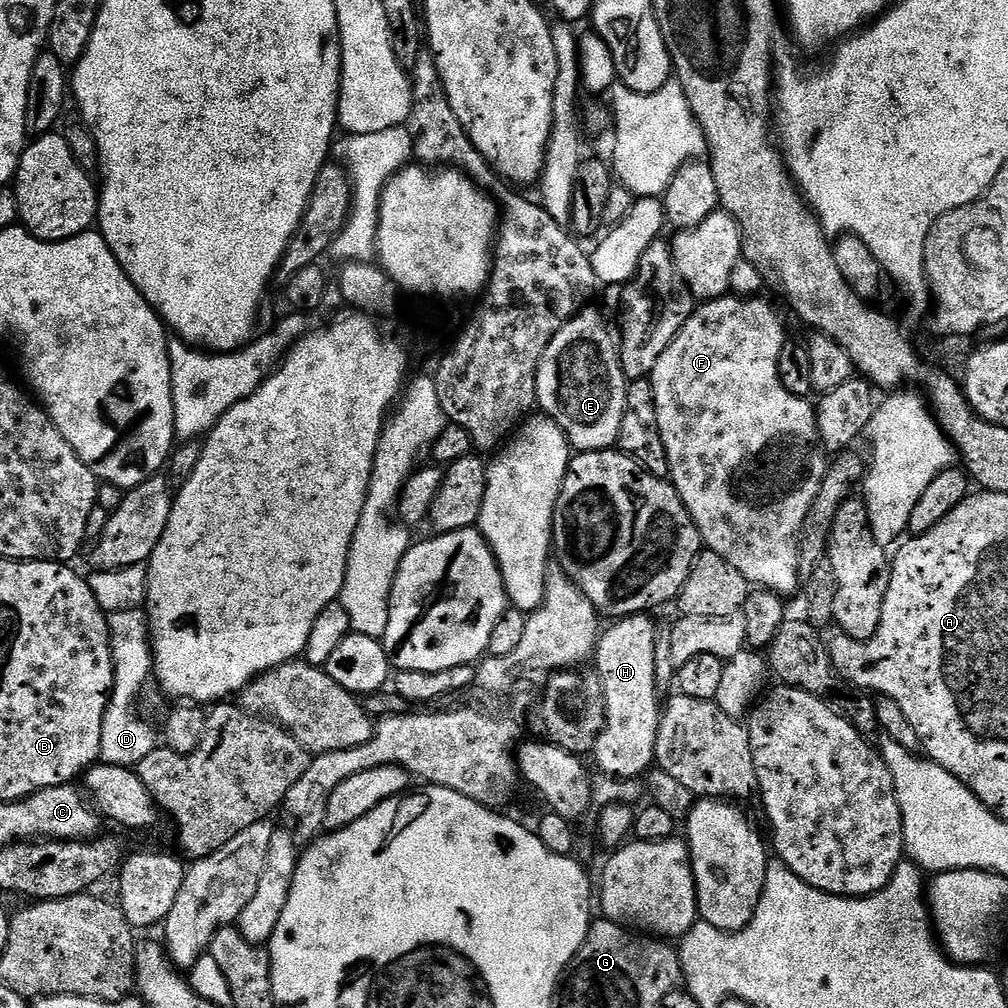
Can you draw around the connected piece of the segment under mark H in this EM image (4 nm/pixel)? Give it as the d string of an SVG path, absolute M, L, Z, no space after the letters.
M637 614L635 616L626 616L617 619L615 622L603 629L600 633L600 639L596 641L596 651L594 653L594 671L600 675L600 681L602 682L602 690L604 691L604 729L598 734L596 739L596 745L592 747L591 755L596 756L596 764L601 768L603 775L608 778L615 778L617 780L636 780L640 778L640 775L647 770L648 767L653 767L656 758L656 743L658 742L658 726L660 725L660 717L662 715L662 696L658 691L658 685L656 682L656 637L658 635L658 629L656 624L651 620L651 615Z

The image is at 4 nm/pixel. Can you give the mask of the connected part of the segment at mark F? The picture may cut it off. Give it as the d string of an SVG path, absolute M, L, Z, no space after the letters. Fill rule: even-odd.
M729 294L719 296L717 300L705 300L692 313L691 318L682 326L682 330L674 338L674 342L658 358L658 366L654 366L651 374L652 389L658 414L658 428L662 434L668 454L668 473L670 483L680 495L680 501L688 508L696 529L700 531L700 539L707 551L718 554L734 566L746 578L749 585L769 588L769 593L785 598L796 587L802 584L800 578L800 532L804 529L806 514L818 498L818 490L822 486L822 478L828 472L830 463L826 449L820 438L820 427L816 421L816 408L808 405L803 396L790 394L780 377L780 359L786 347L784 340L784 320L776 313L776 308L768 300L762 300L759 295L737 296Z

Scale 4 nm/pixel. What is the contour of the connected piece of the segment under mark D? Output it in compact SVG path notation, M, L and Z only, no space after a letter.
M140 608L107 613L108 633L112 639L114 686L108 699L108 709L102 722L100 760L105 764L135 769L158 747L158 728L144 717L144 691L153 679L152 641L148 617Z

